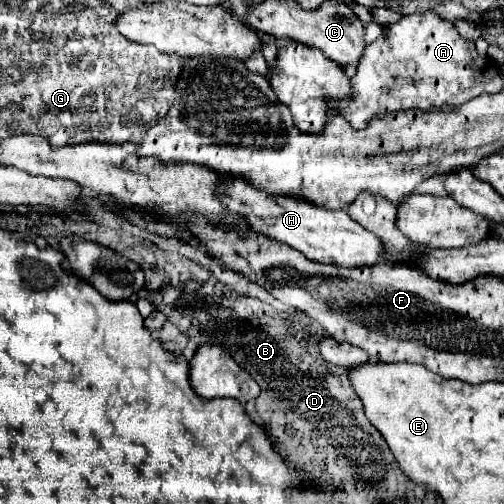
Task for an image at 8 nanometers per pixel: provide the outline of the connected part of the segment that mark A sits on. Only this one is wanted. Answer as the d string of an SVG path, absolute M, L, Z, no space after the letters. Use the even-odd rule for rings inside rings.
M429 11L405 15L405 17L401 17L401 21L393 23L393 25L389 25L389 27L383 27L381 37L379 37L377 41L373 41L371 45L365 47L365 53L363 53L363 57L361 57L361 61L359 61L359 67L357 67L355 77L351 79L351 85L353 85L353 89L355 89L355 95L353 95L349 101L343 101L341 107L337 107L337 109L341 111L341 115L343 115L353 127L367 127L367 123L373 121L373 119L381 119L381 117L385 117L385 115L389 115L389 113L399 113L399 111L407 111L407 109L433 109L433 107L439 107L439 105L453 105L453 107L455 107L455 105L463 105L463 103L467 103L467 101L473 99L473 97L479 97L479 95L483 95L483 93L497 93L497 91L503 87L499 65L497 65L493 59L489 59L487 55L479 55L479 53L475 51L475 43L473 43L473 41L463 39L463 37L457 33L457 29L455 29L453 25L449 25L449 21L443 21L441 17L437 17L437 15L429 13Z

